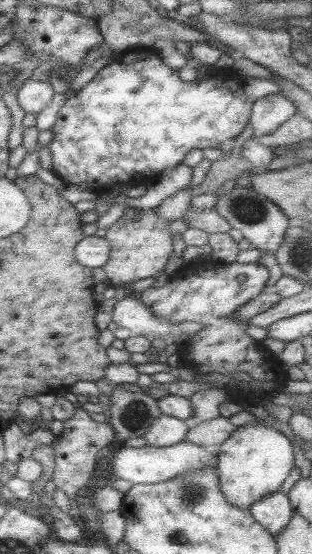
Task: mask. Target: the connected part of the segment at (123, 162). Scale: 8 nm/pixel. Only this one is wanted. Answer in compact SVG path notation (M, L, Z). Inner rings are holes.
M134 52L121 53L110 63L100 69L91 81L88 81L74 96L65 99L64 104L56 115L54 125L48 131L52 133L52 142L47 146L49 153L52 155L51 169L57 175L57 177L66 186L78 185L85 190L90 190L98 193L106 187L110 187L112 184L122 184L128 182L134 175L142 175L142 177L152 176L160 173L163 169L174 167L181 163L184 154L190 150L206 148L217 148L220 143L228 141L229 139L236 138L242 134L246 124L248 124L248 118L252 104L255 99L252 99L246 95L243 91L243 81L230 74L230 72L223 73L220 70L216 70L208 79L190 81L188 83L180 81L178 73L174 69L170 69L164 65L159 57L142 57Z

